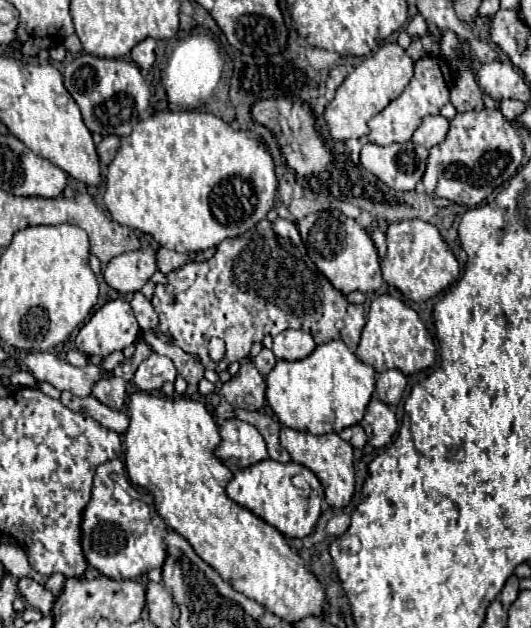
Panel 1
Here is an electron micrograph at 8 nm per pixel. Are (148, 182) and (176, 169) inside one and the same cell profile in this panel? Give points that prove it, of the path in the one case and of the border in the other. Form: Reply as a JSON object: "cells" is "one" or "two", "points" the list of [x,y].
{"cells":"one","points":[[169,183]]}

